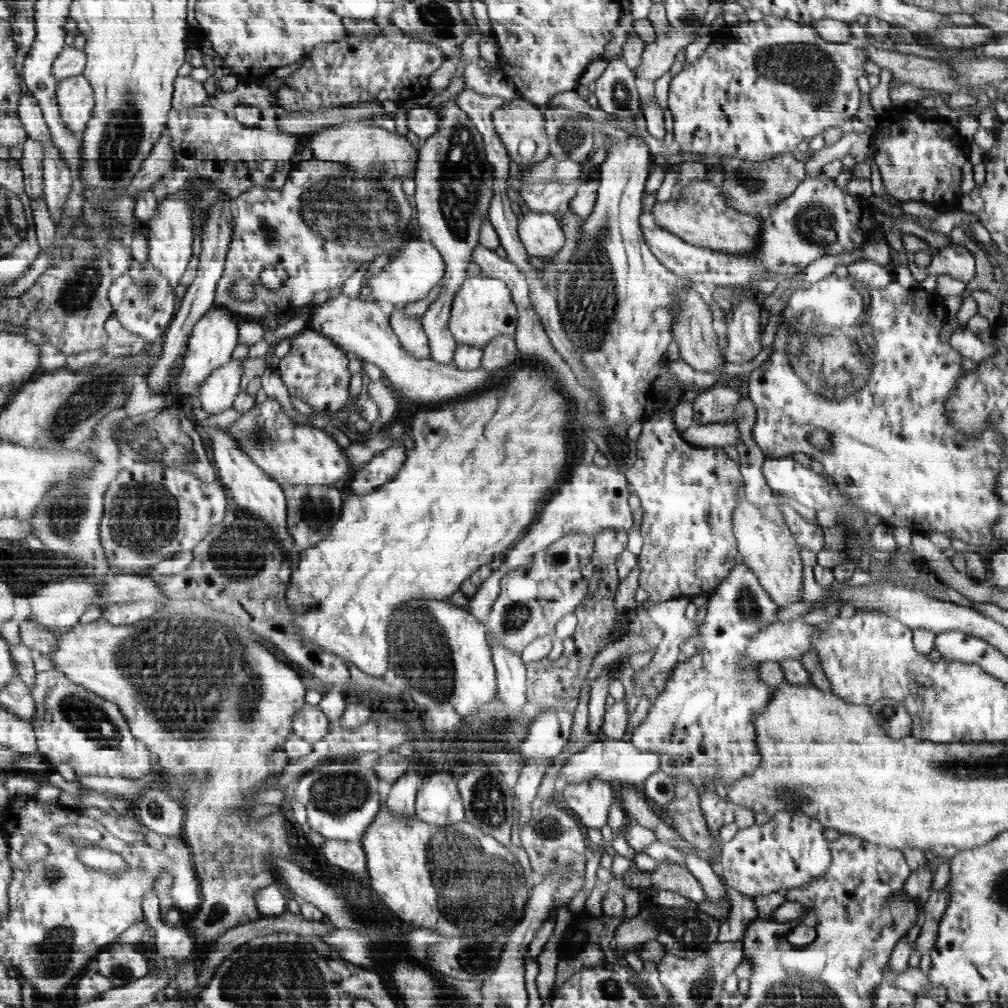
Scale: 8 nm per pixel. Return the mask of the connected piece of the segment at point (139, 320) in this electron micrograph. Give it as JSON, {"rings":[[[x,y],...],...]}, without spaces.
{"rings":[[[151,260],[147,262],[135,262],[131,270],[119,278],[109,292],[115,316],[123,322],[125,330],[131,332],[131,336],[141,336],[151,346],[157,338],[165,338],[177,312],[179,312],[179,300],[175,296],[175,288],[167,280],[165,274],[161,274]]]}

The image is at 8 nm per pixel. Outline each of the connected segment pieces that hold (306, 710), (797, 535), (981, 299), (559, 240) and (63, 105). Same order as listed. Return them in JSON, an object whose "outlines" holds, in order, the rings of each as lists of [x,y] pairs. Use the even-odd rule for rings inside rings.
{"outlines":[[[[305,704],[301,712],[295,714],[295,734],[309,740],[309,744],[317,744],[331,730],[331,720],[321,708],[321,704]]],[[[779,506],[783,508],[785,520],[793,532],[793,538],[799,542],[799,548],[809,550],[811,554],[819,554],[823,550],[823,546],[827,544],[825,536],[823,536],[823,528],[817,524],[807,524],[793,508],[789,506]]],[[[937,276],[937,294],[939,296],[943,296],[943,298],[959,296],[961,292],[969,292],[969,298],[977,306],[977,314],[987,318],[987,324],[993,328],[997,324],[997,320],[1001,318],[1001,304],[993,296],[983,294],[983,292],[971,292],[967,288],[967,284],[963,284],[959,280],[953,280],[953,278],[947,278],[947,276]]],[[[531,212],[519,224],[519,236],[531,254],[533,268],[545,276],[545,258],[555,256],[567,244],[567,232],[553,214]]],[[[85,76],[67,78],[59,82],[57,96],[59,96],[59,108],[63,112],[63,120],[67,120],[67,126],[79,138],[83,138],[97,108],[93,84]]]]}

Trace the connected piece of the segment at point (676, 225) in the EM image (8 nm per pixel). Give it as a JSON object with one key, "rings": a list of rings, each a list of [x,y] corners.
{"rings":[[[693,180],[689,186],[681,190],[679,196],[671,196],[667,202],[655,202],[651,208],[653,222],[657,228],[667,230],[691,246],[699,248],[711,248],[715,252],[749,252],[759,242],[759,230],[761,230],[761,216],[747,216],[743,212],[735,212],[727,206],[723,192],[711,184]]]}

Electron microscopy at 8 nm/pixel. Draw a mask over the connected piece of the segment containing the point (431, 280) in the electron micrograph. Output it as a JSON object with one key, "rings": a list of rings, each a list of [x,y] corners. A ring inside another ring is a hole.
{"rings":[[[415,240],[407,244],[407,250],[401,252],[395,262],[389,262],[387,268],[371,280],[371,290],[377,302],[389,302],[397,308],[407,308],[409,304],[425,300],[433,288],[443,284],[447,276],[447,260],[443,258],[443,252],[435,248],[431,240]]]}

